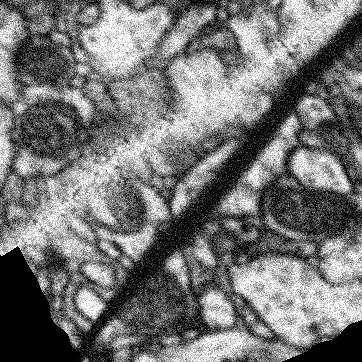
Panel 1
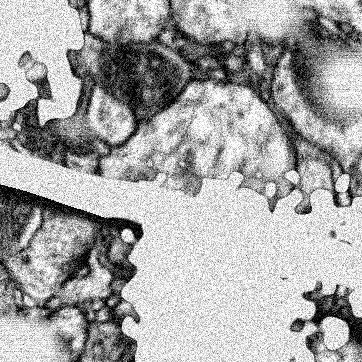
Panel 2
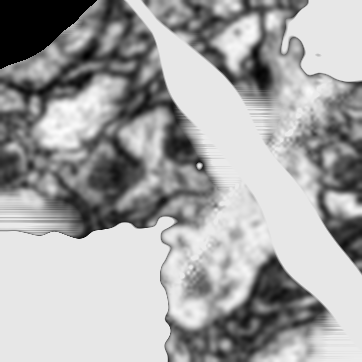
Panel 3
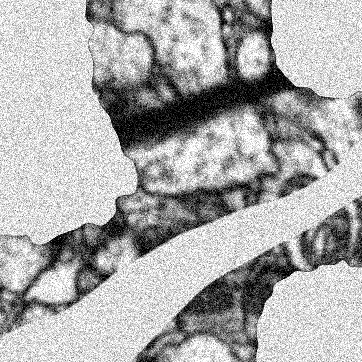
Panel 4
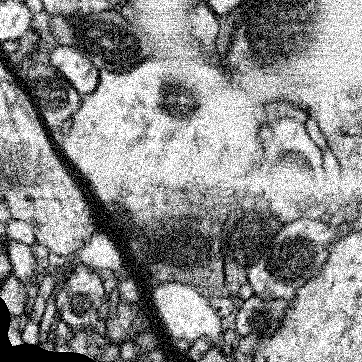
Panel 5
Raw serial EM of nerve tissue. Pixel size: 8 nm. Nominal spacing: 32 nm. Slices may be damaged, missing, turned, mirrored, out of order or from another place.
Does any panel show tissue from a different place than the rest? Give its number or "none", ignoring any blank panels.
none

